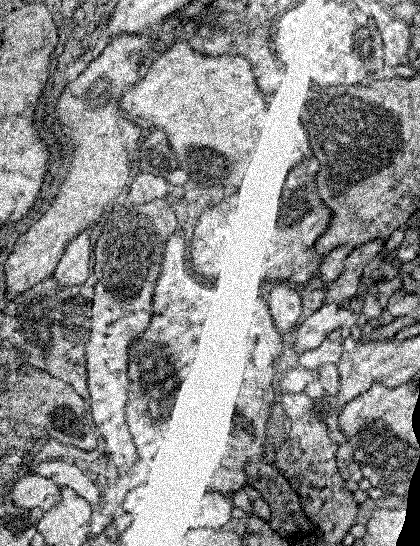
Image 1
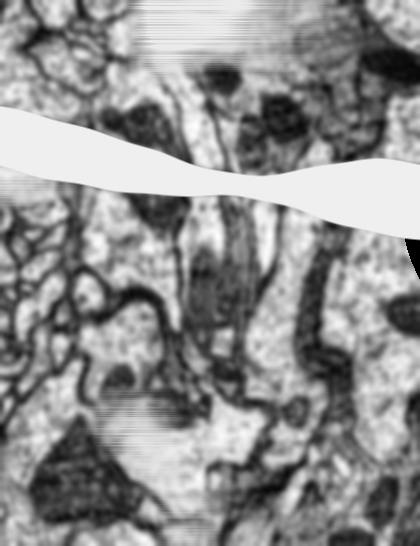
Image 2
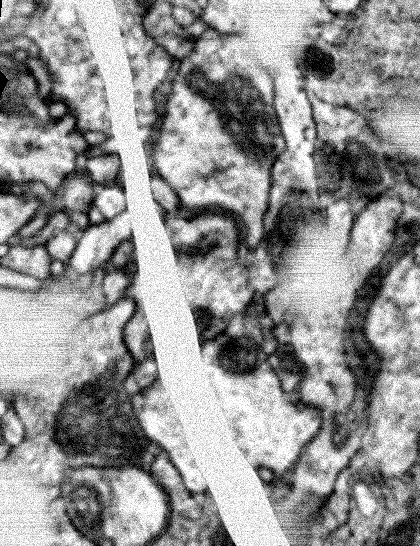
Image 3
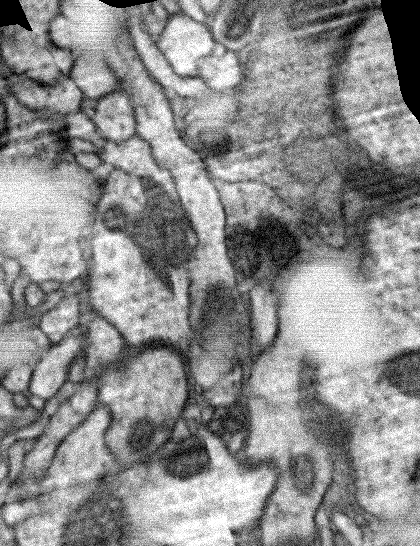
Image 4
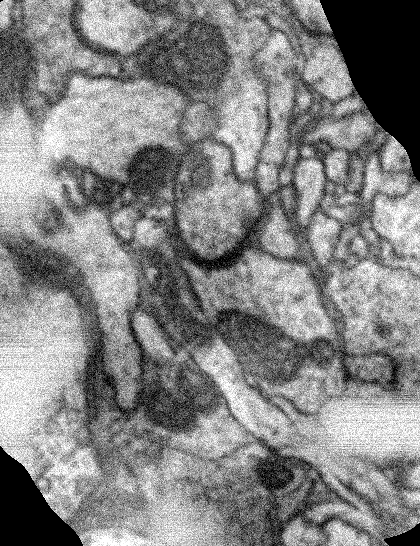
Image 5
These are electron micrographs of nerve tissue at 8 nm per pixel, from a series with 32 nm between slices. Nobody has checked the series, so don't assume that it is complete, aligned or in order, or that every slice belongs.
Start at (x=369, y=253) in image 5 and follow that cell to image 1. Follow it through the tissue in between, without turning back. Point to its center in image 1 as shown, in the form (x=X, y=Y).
(x=327, y=376)

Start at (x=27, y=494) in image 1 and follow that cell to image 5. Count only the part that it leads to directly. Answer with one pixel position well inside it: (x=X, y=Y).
(x=298, y=536)

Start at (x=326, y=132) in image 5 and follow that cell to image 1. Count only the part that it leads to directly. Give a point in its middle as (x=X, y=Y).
(x=401, y=303)

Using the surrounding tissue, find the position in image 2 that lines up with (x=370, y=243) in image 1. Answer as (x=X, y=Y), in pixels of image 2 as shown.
(x=31, y=385)

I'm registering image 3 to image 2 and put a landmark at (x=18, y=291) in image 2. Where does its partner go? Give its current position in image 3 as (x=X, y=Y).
(x=89, y=221)

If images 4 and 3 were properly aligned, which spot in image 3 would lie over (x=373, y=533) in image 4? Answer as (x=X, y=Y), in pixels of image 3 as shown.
(x=387, y=509)

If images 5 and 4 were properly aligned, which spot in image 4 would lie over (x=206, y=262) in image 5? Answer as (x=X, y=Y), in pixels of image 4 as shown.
(x=176, y=349)

